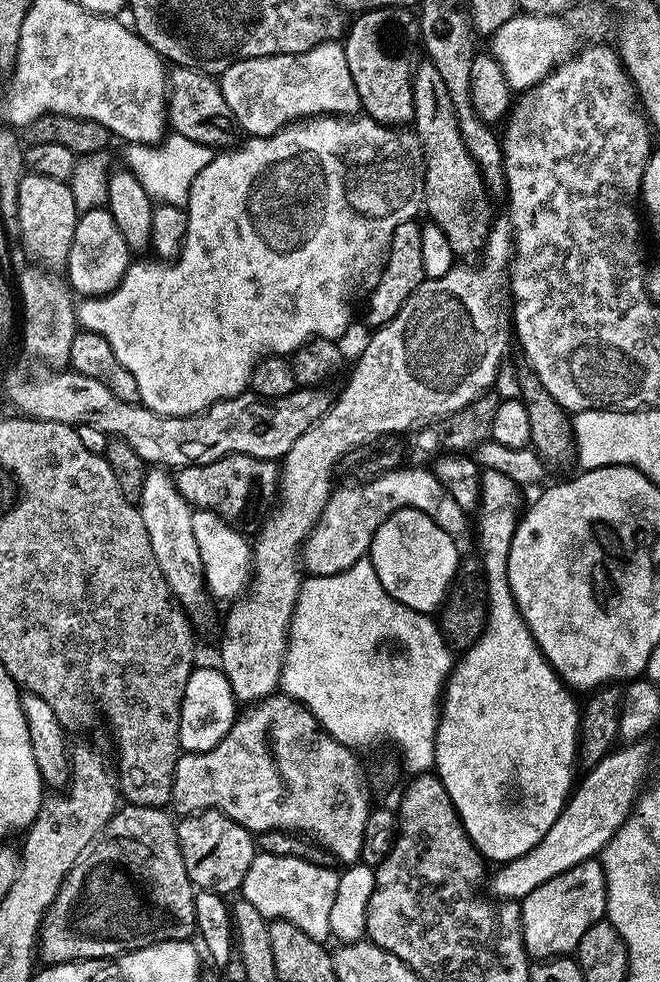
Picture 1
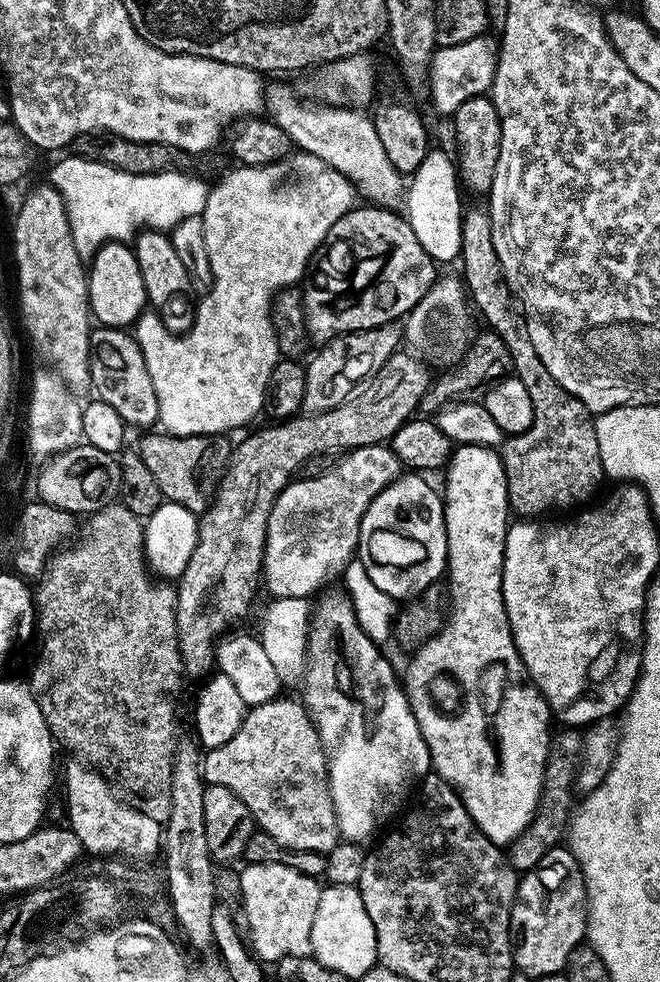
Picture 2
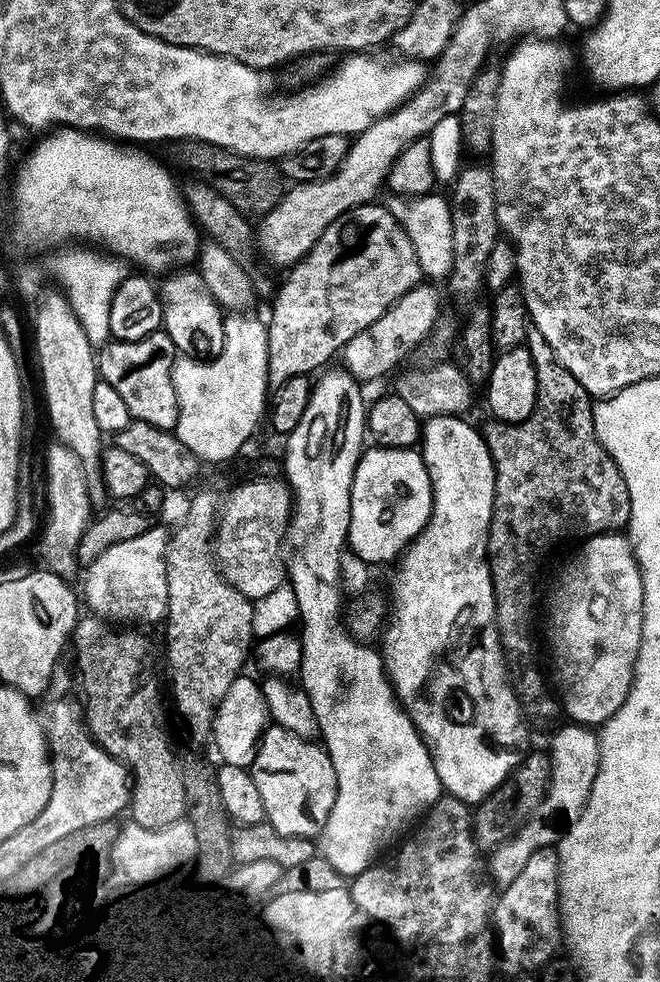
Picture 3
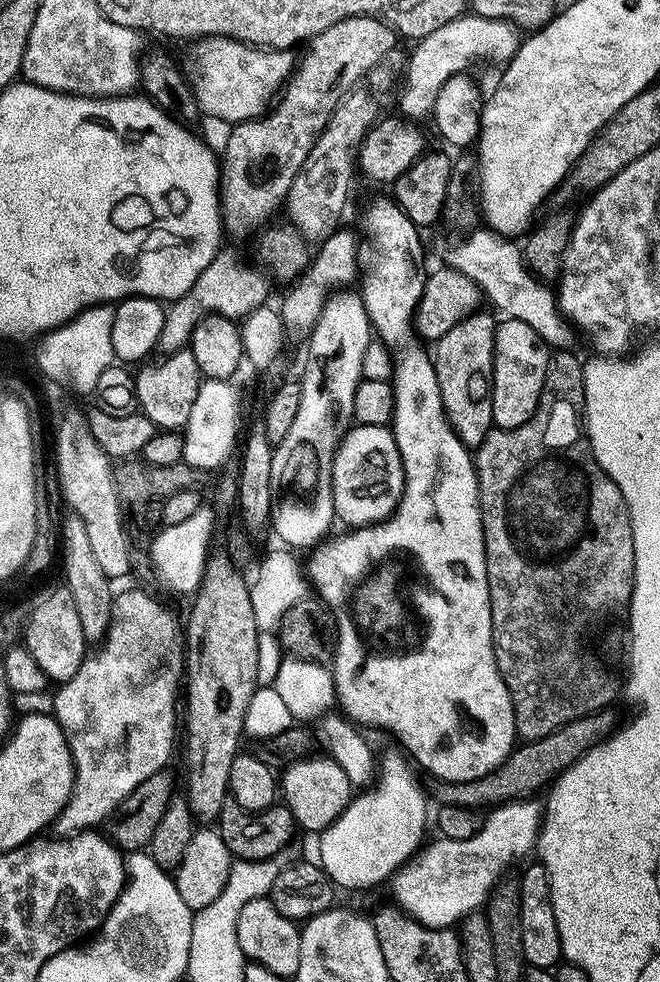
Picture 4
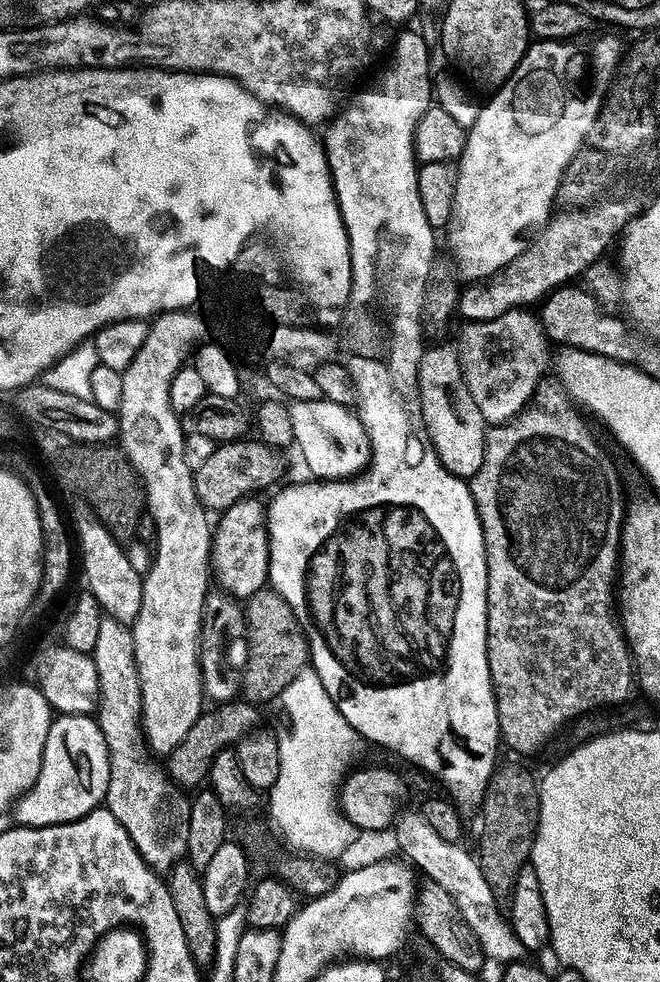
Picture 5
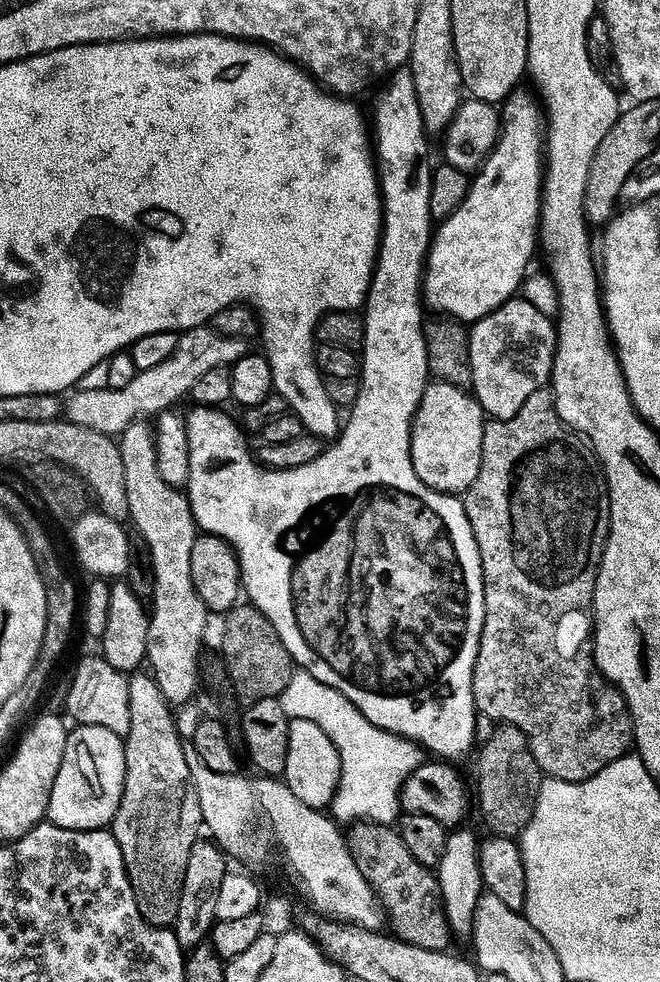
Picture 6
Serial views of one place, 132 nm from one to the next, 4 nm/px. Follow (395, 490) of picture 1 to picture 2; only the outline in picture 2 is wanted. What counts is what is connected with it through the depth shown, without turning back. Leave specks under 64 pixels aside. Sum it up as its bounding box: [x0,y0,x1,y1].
[262,444,402,600]

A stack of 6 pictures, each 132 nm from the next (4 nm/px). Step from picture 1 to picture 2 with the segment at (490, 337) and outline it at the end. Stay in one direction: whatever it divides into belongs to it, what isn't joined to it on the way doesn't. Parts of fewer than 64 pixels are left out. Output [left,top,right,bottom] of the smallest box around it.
[402,278,478,366]

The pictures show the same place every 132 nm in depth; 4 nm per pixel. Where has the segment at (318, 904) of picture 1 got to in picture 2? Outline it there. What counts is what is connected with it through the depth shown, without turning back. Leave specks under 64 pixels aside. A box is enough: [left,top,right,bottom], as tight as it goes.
[240,864,321,966]

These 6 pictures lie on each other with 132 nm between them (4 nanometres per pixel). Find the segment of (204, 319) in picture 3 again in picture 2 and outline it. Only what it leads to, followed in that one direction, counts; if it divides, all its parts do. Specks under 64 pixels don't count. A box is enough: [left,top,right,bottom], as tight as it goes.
[134,231,197,336]

